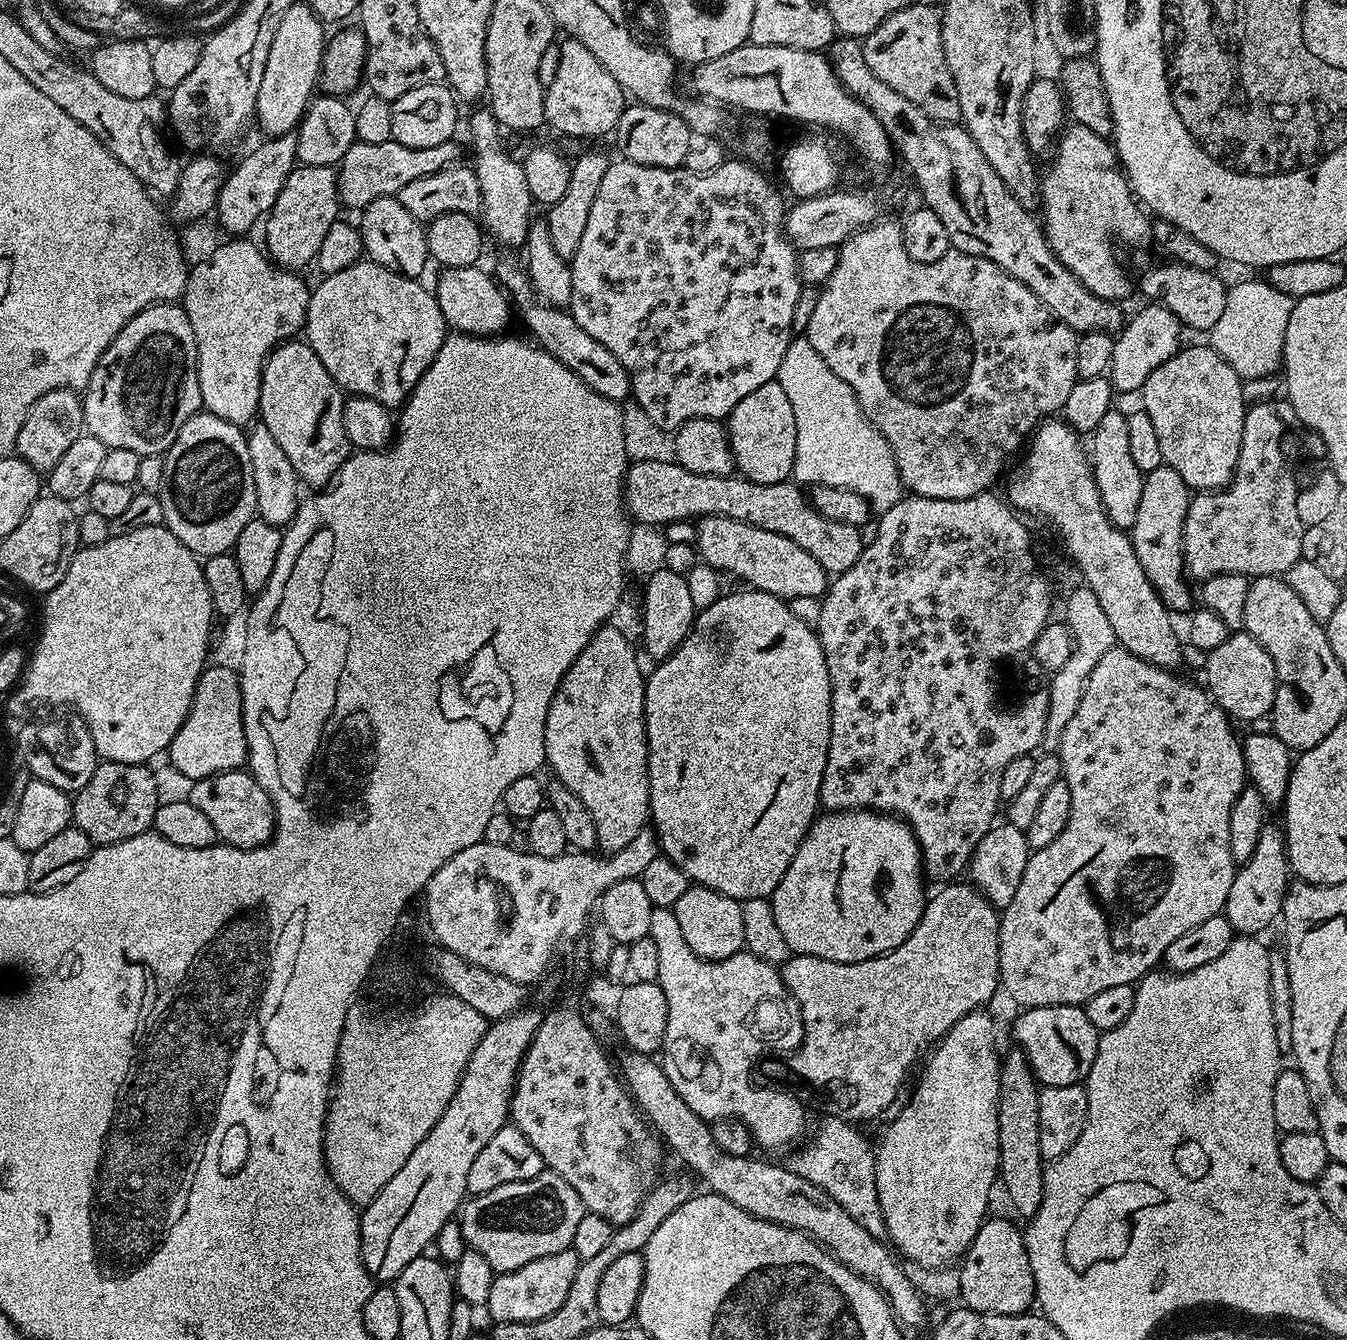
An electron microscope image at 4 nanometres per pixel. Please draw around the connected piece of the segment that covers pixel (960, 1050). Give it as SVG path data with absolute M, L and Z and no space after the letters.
M977 1010L966 1014L966 1018L958 1018L948 1033L941 1036L935 1045L932 1057L908 1100L908 1105L893 1118L888 1124L888 1129L880 1136L880 1145L875 1145L876 1176L878 1201L882 1210L882 1218L885 1219L885 1230L891 1247L905 1261L913 1264L921 1264L924 1268L946 1268L955 1265L968 1251L974 1242L974 1234L984 1224L988 1212L988 1199L992 1196L992 1187L997 1187L998 1173L1000 1171L1000 1147L998 1146L998 1086L1000 1085L1001 1053L996 1053L996 1024L988 1010Z

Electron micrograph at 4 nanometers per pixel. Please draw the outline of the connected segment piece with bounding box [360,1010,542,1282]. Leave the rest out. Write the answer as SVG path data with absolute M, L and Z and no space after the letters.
M528 1011L511 1012L506 1018L489 1023L482 1042L474 1050L464 1075L460 1077L454 1098L448 1103L434 1130L430 1130L430 1134L426 1134L426 1138L414 1146L414 1154L406 1158L402 1170L398 1170L398 1174L394 1174L394 1178L390 1178L390 1182L386 1182L386 1186L382 1186L378 1195L360 1212L360 1253L373 1281L395 1281L402 1270L414 1262L414 1258L424 1255L426 1246L436 1240L443 1226L457 1215L458 1209L465 1203L468 1192L466 1178L470 1175L474 1158L478 1158L482 1146L486 1146L486 1142L490 1142L490 1138L494 1138L494 1134L498 1134L498 1130L502 1130L502 1126L510 1120L512 1089L516 1086L520 1063L524 1061L542 1019L539 1011Z

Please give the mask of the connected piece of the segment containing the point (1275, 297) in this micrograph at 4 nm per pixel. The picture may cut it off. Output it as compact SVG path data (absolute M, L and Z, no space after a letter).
M1267 279L1240 280L1228 289L1226 310L1207 333L1206 340L1240 376L1241 381L1260 380L1281 367L1284 359L1286 322L1290 322L1294 297L1282 294Z

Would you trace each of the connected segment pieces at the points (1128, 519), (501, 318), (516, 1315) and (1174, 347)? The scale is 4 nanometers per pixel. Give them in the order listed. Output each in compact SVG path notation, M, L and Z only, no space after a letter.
M1108 411L1098 421L1098 426L1090 433L1090 463L1092 477L1096 479L1098 494L1102 498L1102 506L1114 526L1125 530L1131 529L1138 518L1138 502L1142 499L1142 486L1145 473L1134 466L1134 457L1130 455L1130 438L1126 431L1127 415L1122 411Z
M473 266L471 268L446 268L439 273L441 275L440 281L437 282L436 288L434 287L434 295L436 297L436 301L438 302L438 306L444 315L444 321L448 324L449 329L451 329L453 333L463 334L465 336L482 336L485 338L495 338L501 335L505 329L507 329L504 327L506 327L508 324L508 304L510 308L509 297L506 295L503 287L501 287L501 285L494 279L493 273L491 271L483 272L482 269L483 267L480 266Z
M569 1250L550 1254L546 1258L534 1258L534 1262L518 1266L518 1270L499 1273L490 1286L486 1311L493 1316L496 1324L525 1324L528 1320L552 1316L554 1310L566 1302L566 1294L570 1294L570 1286L574 1286L574 1274L580 1262L575 1252Z
M1152 302L1147 306L1149 308L1144 308L1133 316L1131 313L1130 319L1113 339L1112 360L1108 364L1106 376L1117 393L1139 393L1144 387L1146 378L1150 378L1150 374L1154 374L1154 370L1158 370L1162 362L1166 362L1182 347L1180 319L1170 309L1164 307L1163 303Z

